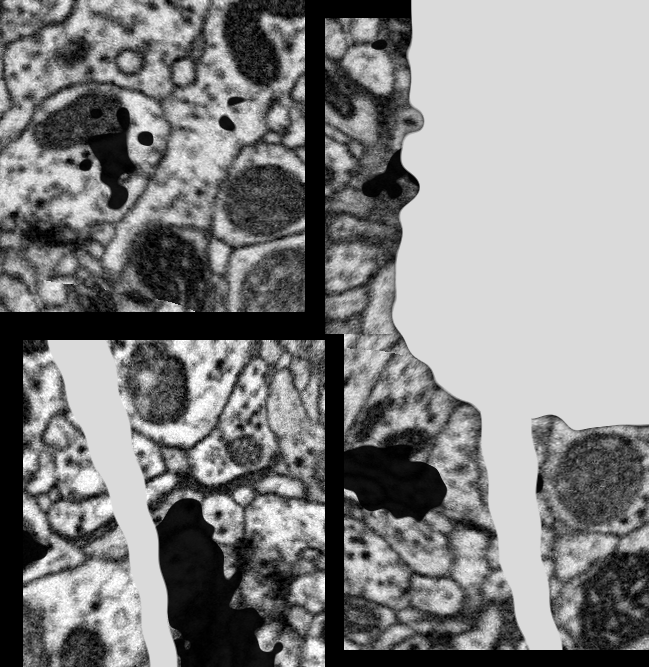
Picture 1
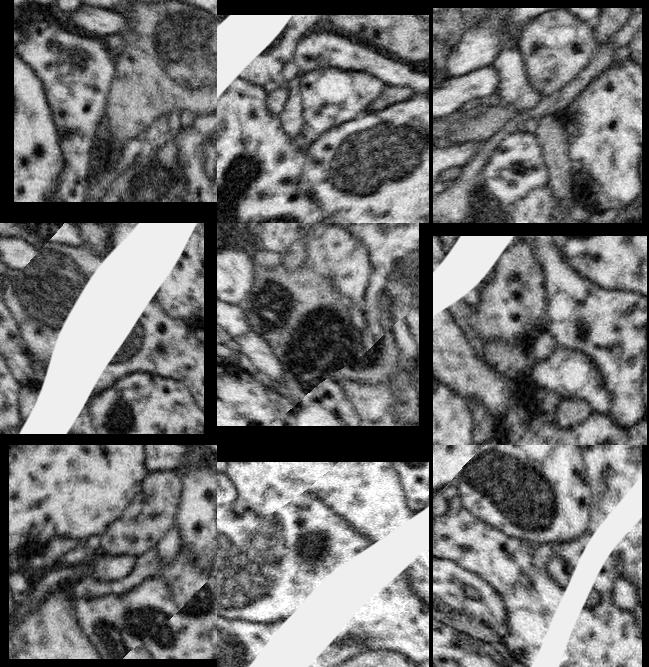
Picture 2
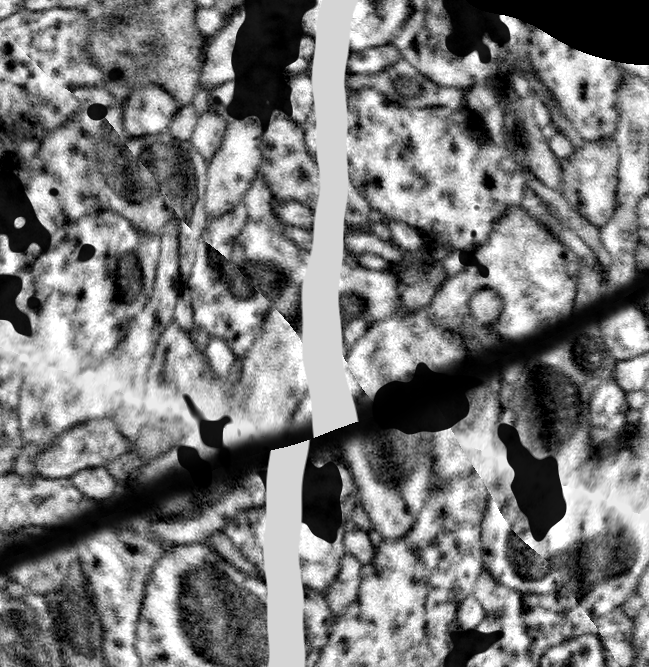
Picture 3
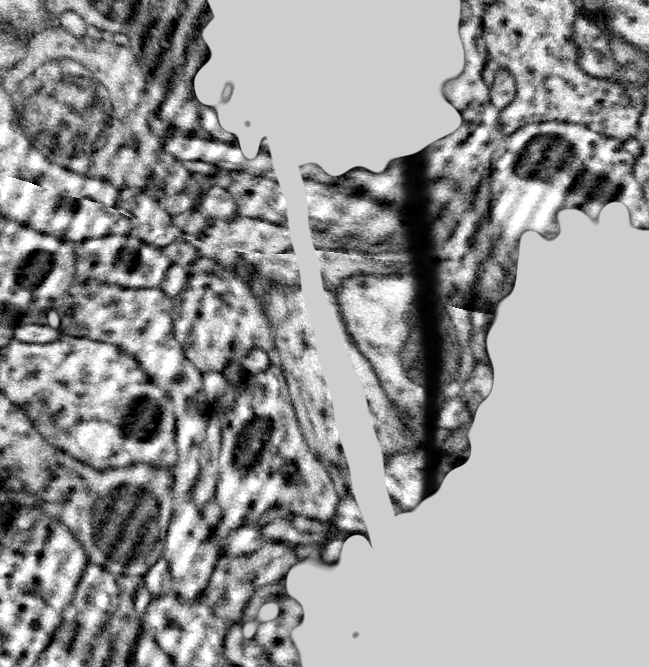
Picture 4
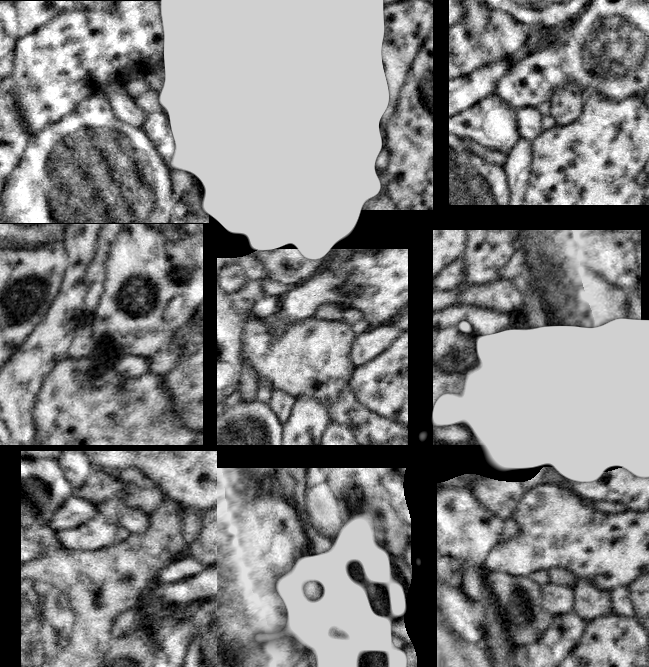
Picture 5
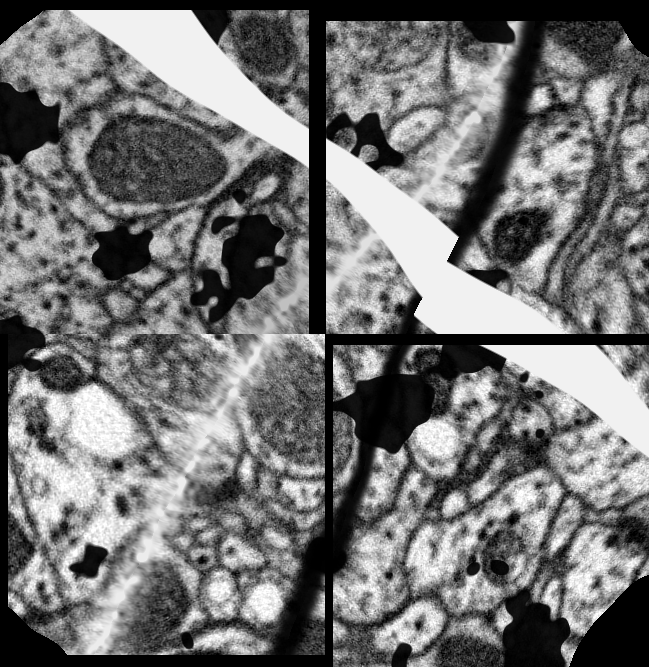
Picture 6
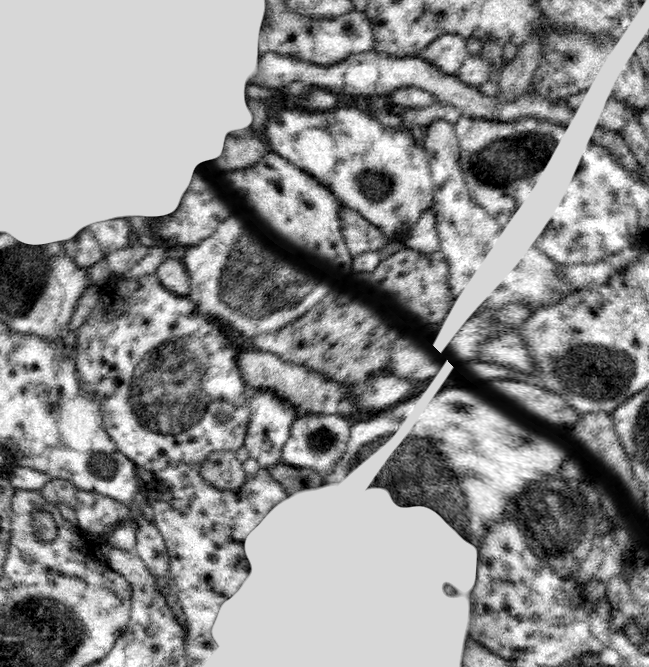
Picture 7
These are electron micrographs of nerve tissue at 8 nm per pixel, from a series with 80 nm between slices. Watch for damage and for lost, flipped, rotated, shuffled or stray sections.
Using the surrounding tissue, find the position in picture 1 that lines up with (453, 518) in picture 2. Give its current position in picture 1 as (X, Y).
(25, 85)

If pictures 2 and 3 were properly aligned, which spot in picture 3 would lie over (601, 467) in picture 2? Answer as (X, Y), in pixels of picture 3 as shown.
(469, 508)

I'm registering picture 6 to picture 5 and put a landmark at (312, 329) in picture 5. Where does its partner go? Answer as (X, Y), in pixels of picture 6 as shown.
(642, 483)

